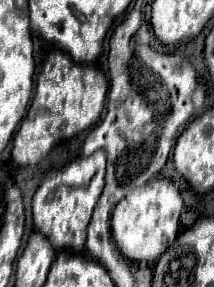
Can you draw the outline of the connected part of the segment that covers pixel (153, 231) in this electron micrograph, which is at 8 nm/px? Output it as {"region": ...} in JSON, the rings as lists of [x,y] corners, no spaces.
{"region":[[[157,177],[145,183],[141,189],[123,197],[111,217],[111,233],[117,247],[131,261],[153,263],[165,249],[175,241],[179,233],[179,215],[183,209],[183,199],[177,185],[167,177]]]}

